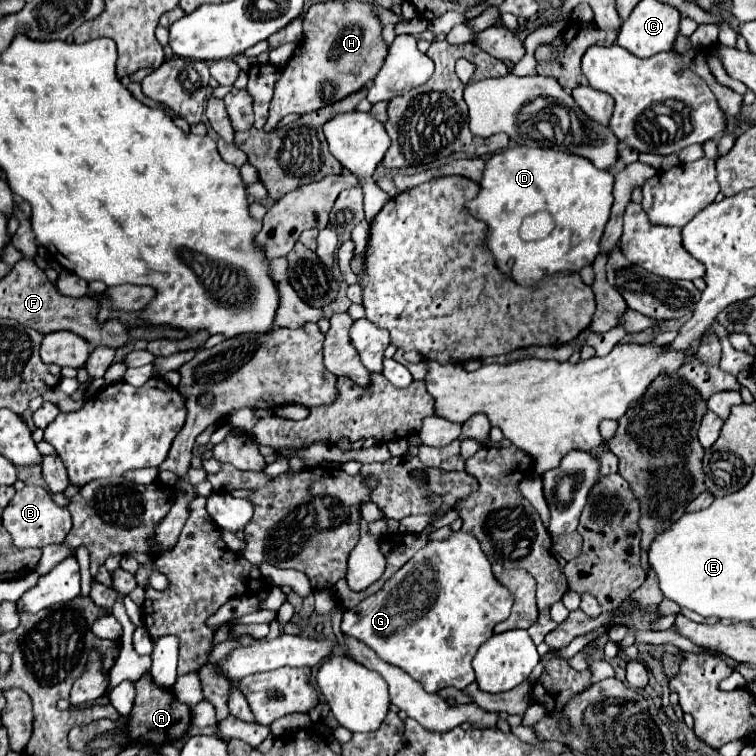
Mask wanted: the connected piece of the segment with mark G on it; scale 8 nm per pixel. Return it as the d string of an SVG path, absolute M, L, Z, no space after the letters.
M459 529L445 541L429 541L375 595L363 599L353 609L347 609L343 613L341 633L365 643L387 663L407 671L427 693L437 693L445 687L465 689L475 681L471 659L493 635L493 627L509 617L511 607L513 595L495 579L491 561L483 553L481 543L475 535Z

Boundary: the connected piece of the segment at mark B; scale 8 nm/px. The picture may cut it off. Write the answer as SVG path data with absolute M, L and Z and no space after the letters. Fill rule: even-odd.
M25 485L23 491L17 491L9 505L3 509L2 524L13 537L15 547L47 547L63 543L63 539L71 531L71 515L67 507L61 507L51 499L51 493L47 489L39 485Z

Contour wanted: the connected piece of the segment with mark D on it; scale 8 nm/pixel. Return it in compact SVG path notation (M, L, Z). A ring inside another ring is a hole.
M513 147L495 153L485 163L483 179L479 185L481 191L475 199L471 199L471 203L467 203L467 209L475 219L487 225L485 247L493 251L499 271L511 275L511 279L515 279L519 285L537 287L537 283L545 275L551 277L557 273L579 273L585 265L591 265L599 255L599 239L603 235L613 205L613 175L607 171L599 171L589 159L541 147ZM537 211L551 213L557 225L553 233L549 233L545 239L527 243L519 237L521 213L537 213Z

